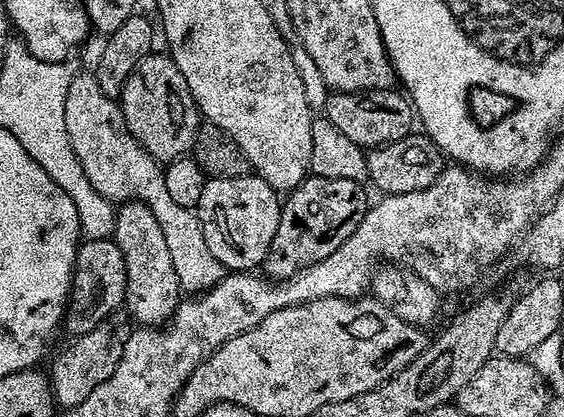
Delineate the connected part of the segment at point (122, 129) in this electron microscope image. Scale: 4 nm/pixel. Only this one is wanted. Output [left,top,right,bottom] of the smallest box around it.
[64,71,223,293]

